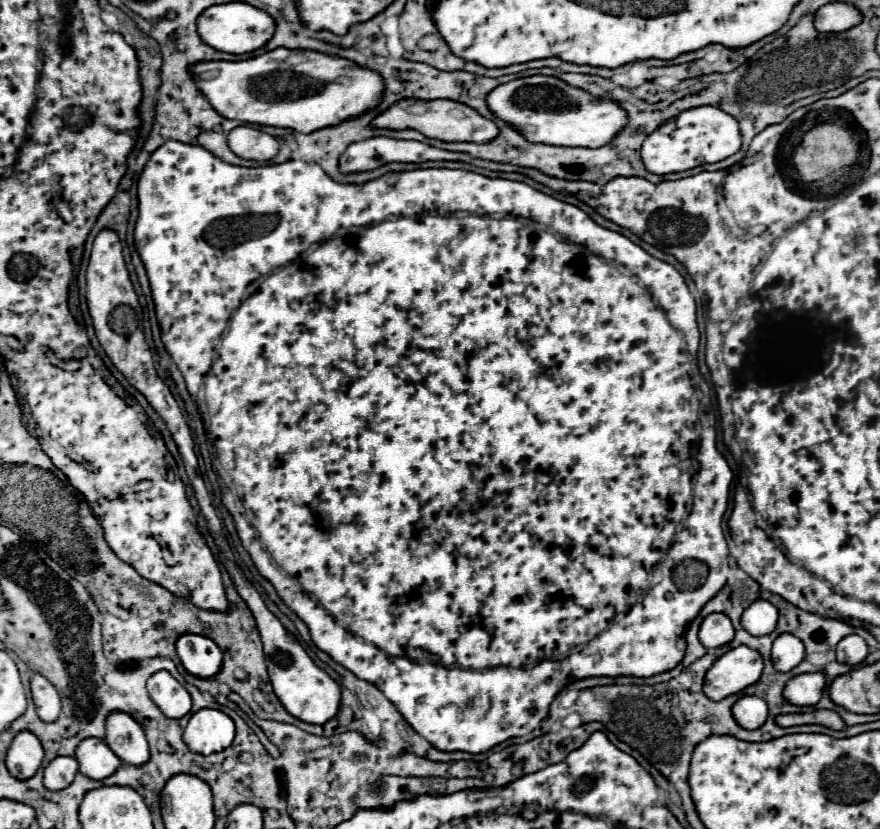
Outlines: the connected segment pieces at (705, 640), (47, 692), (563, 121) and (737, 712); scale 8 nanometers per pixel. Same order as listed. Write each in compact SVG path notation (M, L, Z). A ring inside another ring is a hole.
M713 613L703 619L699 629L699 641L703 643L703 647L707 649L723 647L731 641L731 637L733 637L733 625L727 615Z
M35 673L33 679L31 679L31 695L33 695L33 703L35 703L35 709L37 709L37 715L43 721L55 721L59 717L59 711L61 711L59 693L39 673Z
M533 75L513 79L487 95L487 107L531 143L563 147L603 147L627 123L627 113L613 101L589 95L557 77Z
M745 695L733 705L735 721L745 729L759 729L767 721L767 703L757 695Z

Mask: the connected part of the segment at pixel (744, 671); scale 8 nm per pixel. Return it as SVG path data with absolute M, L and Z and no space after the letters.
M745 645L731 649L719 657L705 675L703 691L709 699L721 701L733 693L759 681L763 673L763 657Z

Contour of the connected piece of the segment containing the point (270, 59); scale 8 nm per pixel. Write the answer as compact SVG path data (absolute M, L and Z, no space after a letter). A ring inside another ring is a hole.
M273 49L245 61L199 61L189 67L189 73L195 73L197 89L221 117L289 127L299 133L313 133L357 117L375 107L383 93L383 79L377 73L341 57L303 49Z

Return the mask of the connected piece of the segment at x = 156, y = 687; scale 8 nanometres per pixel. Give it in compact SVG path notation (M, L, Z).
M157 671L147 681L147 691L153 703L171 719L181 719L191 711L191 695L167 671Z

